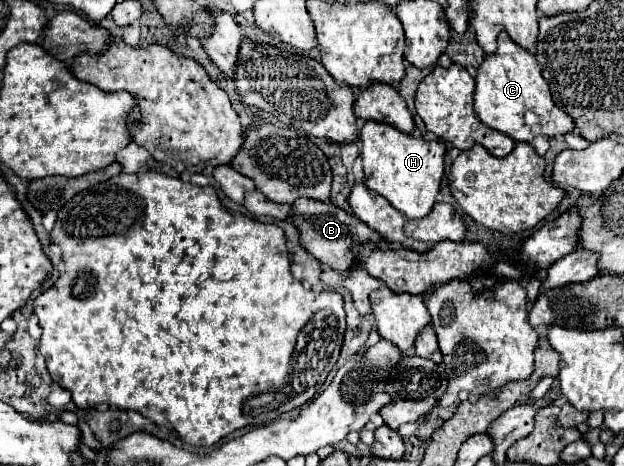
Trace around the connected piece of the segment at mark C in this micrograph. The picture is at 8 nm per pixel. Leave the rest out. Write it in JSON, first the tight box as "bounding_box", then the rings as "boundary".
{"bounding_box":[475,32,575,142],"boundary":[[[503,32],[497,40],[497,52],[487,56],[479,66],[475,84],[475,114],[479,120],[485,126],[511,136],[515,142],[533,142],[535,136],[559,138],[575,130],[575,122],[555,106],[535,56],[521,46],[515,46]]]}

